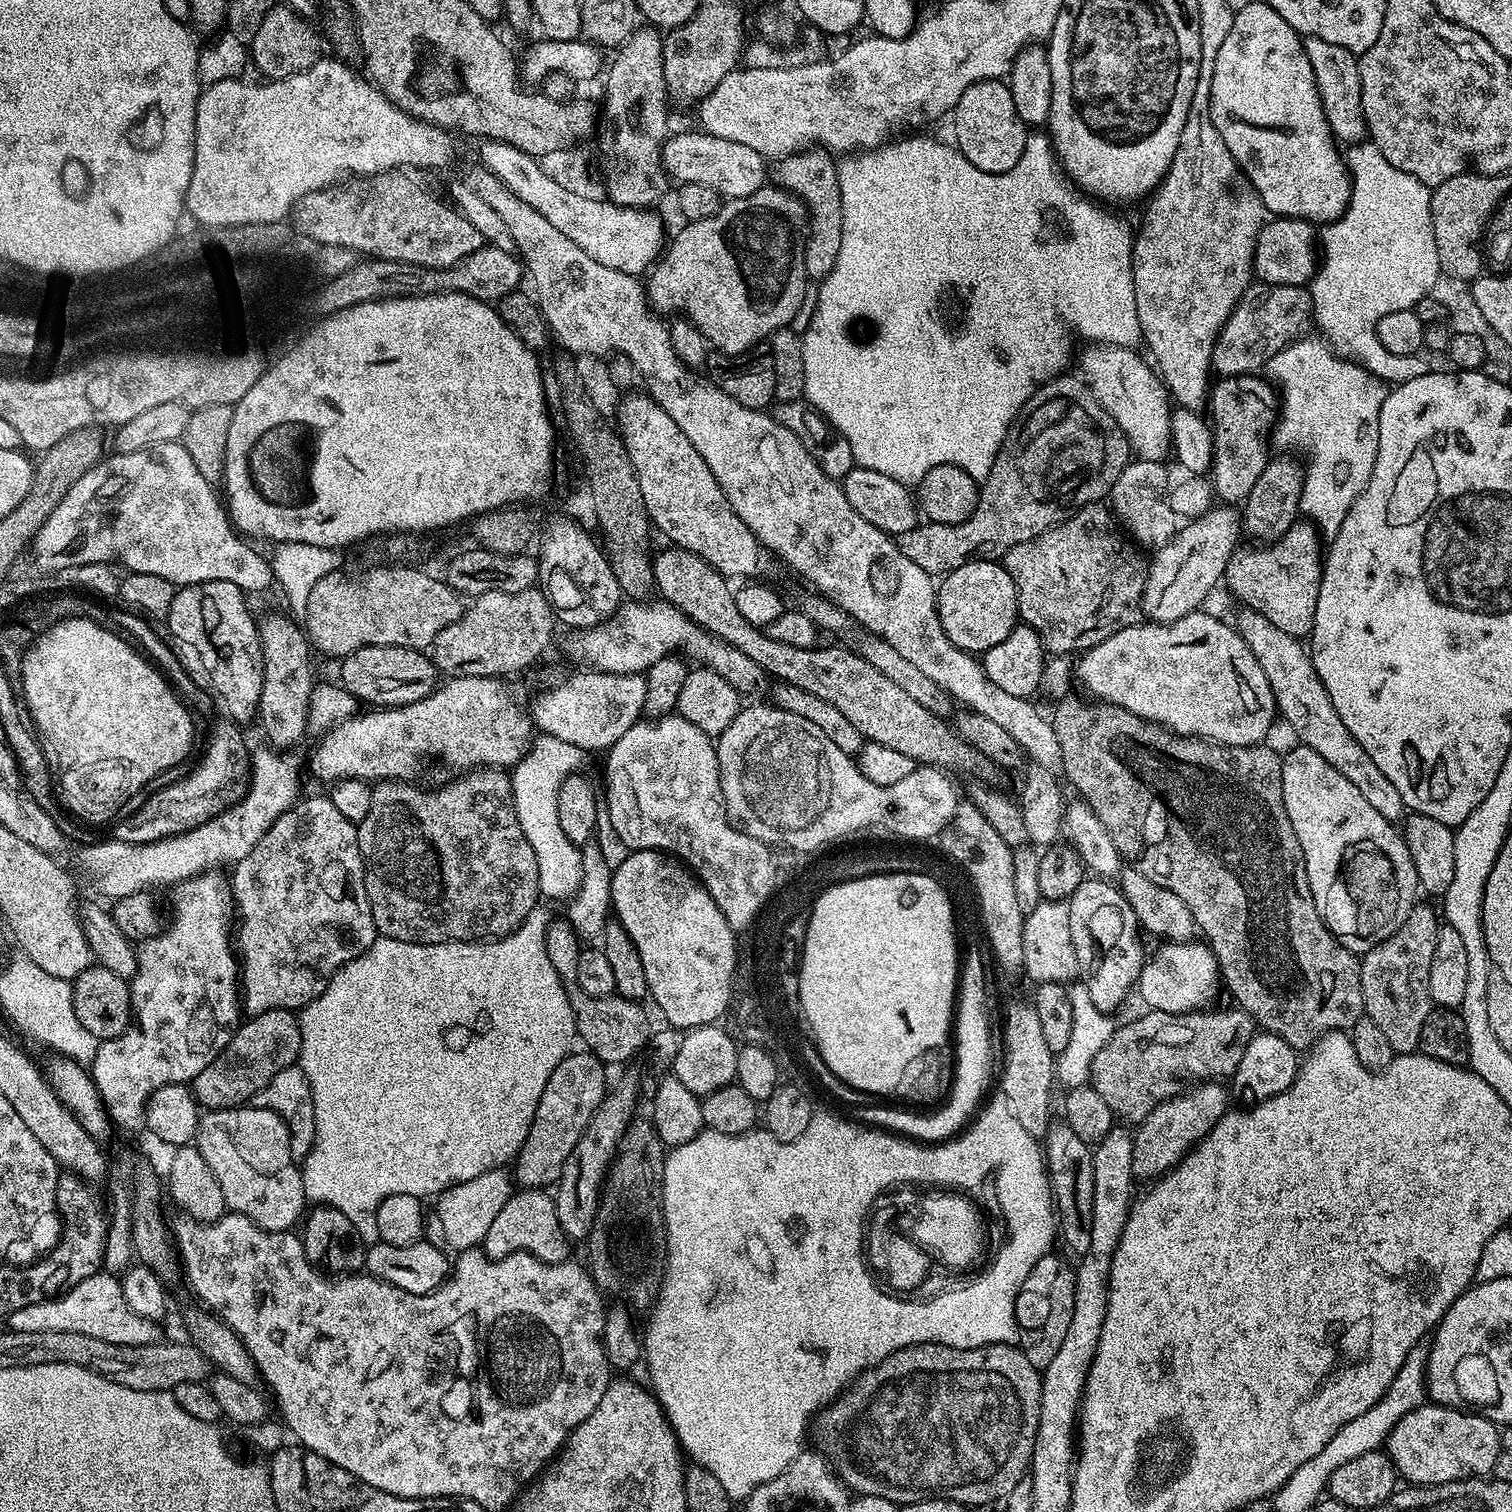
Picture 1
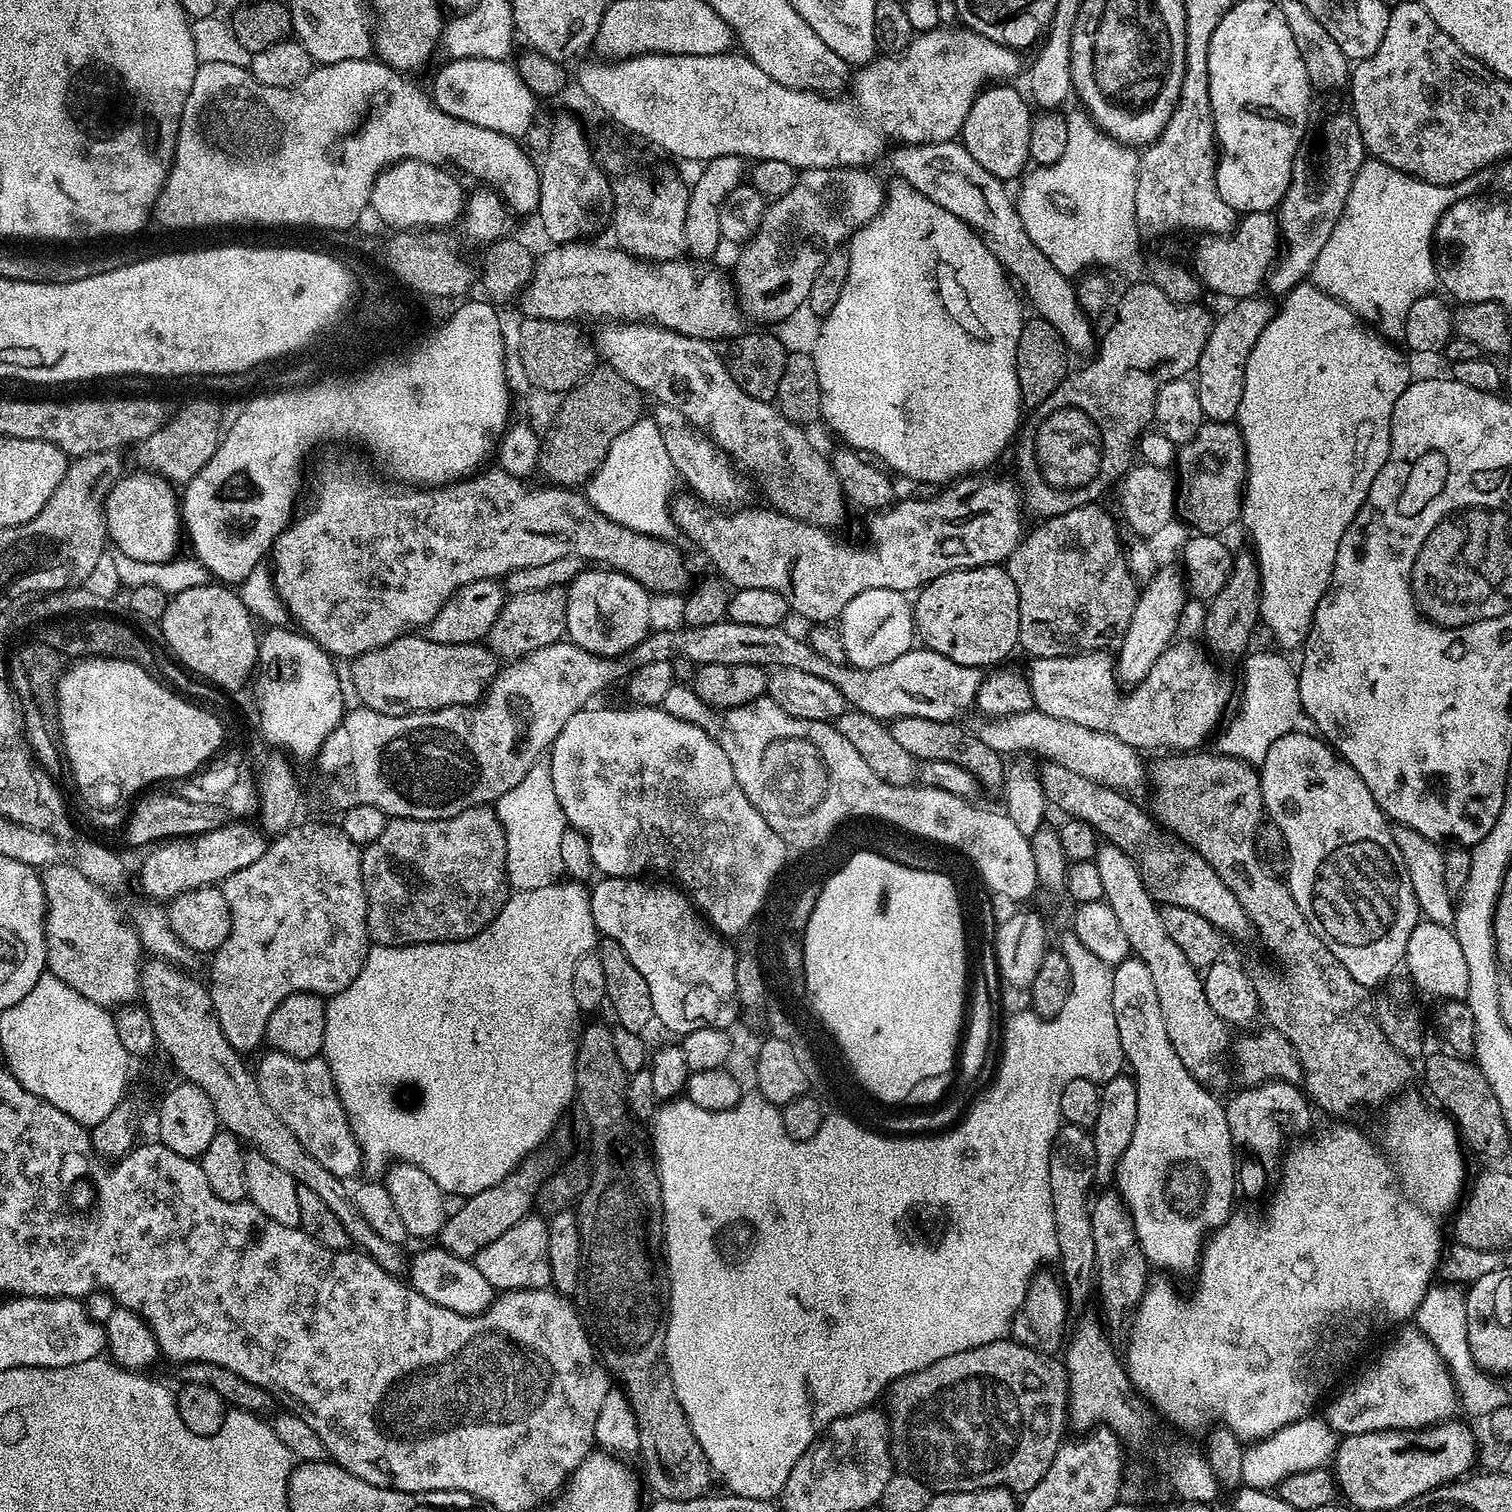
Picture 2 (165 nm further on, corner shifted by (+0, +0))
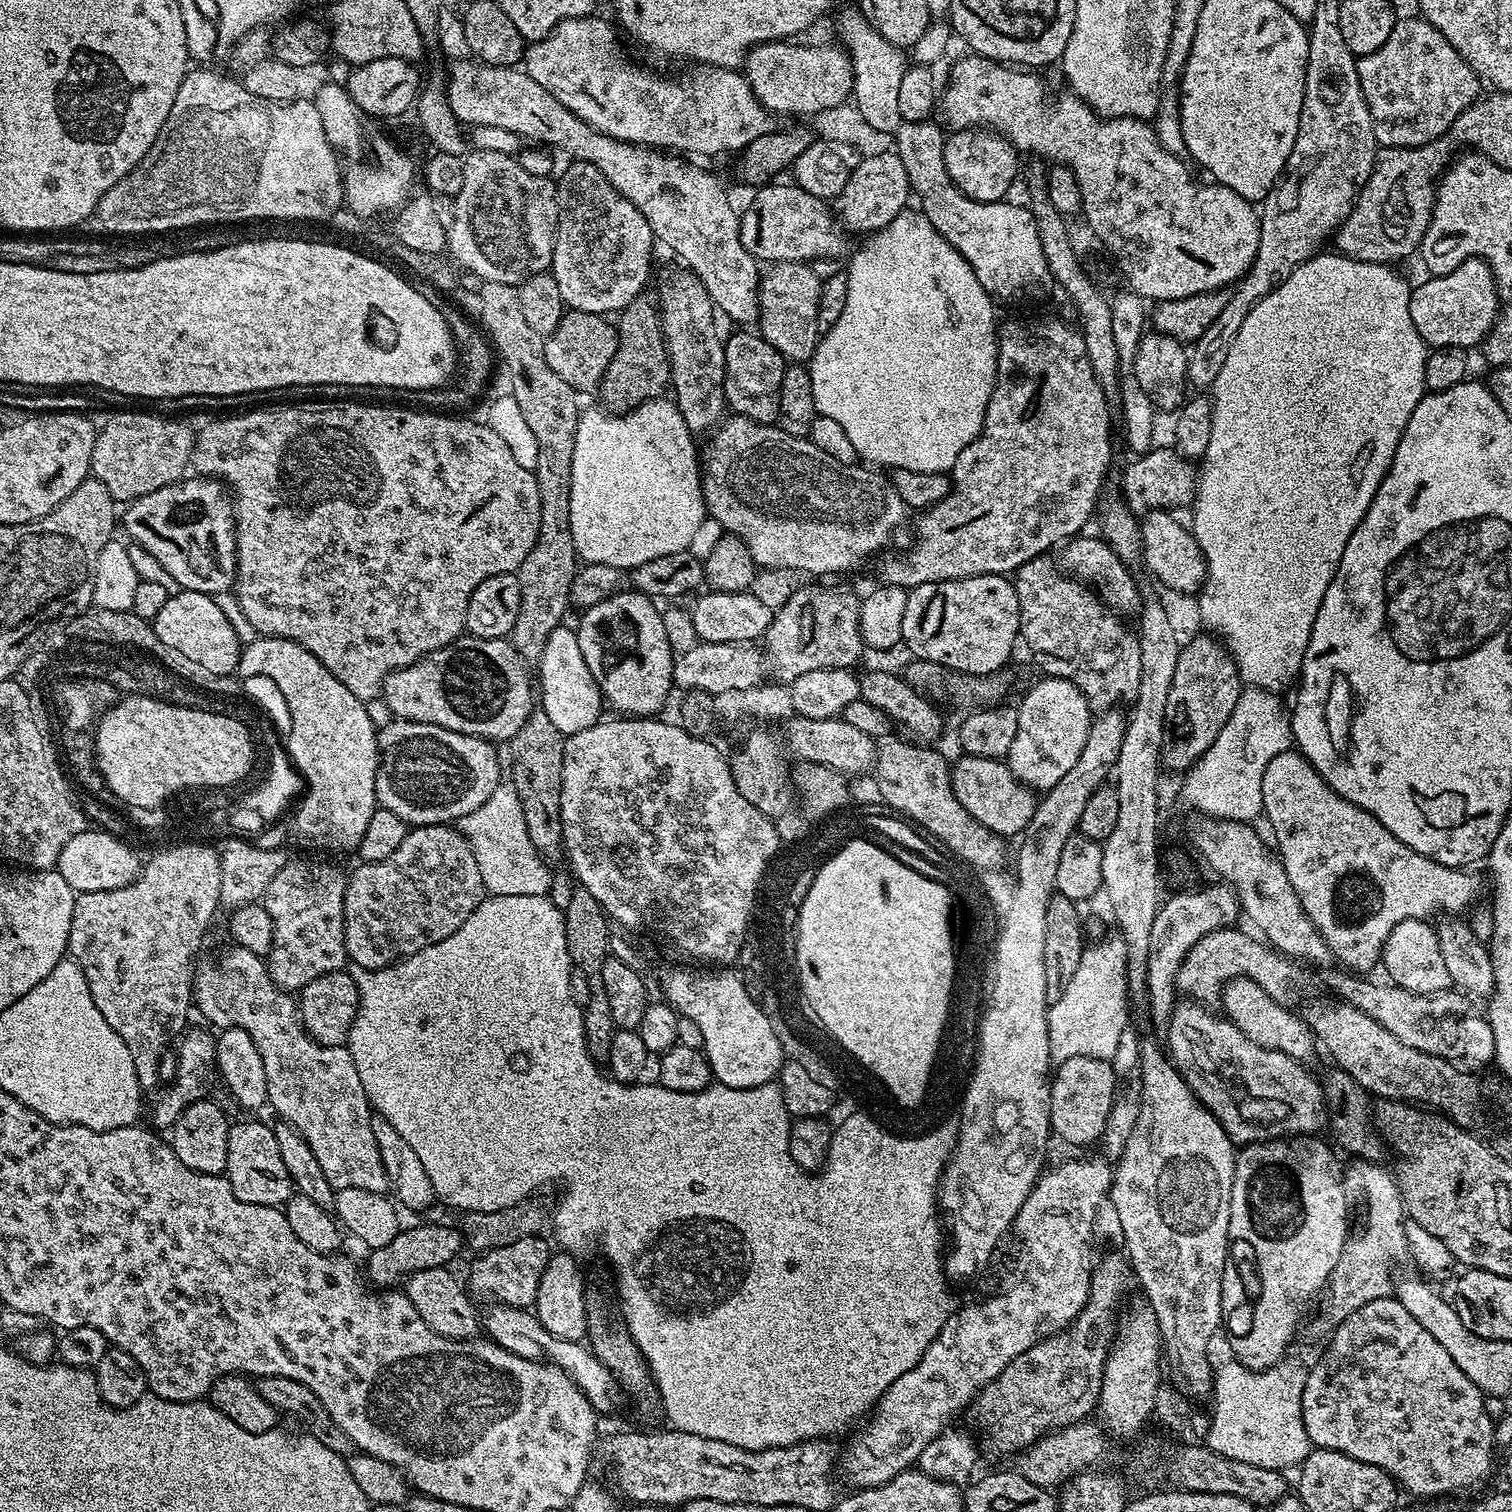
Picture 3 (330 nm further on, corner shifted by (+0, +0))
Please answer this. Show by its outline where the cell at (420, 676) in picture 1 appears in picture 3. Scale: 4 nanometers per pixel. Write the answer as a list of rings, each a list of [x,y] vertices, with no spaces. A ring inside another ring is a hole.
[[[465,634],[454,643],[426,654],[418,662],[389,674],[384,680],[382,697],[393,717],[401,720],[442,726],[446,730],[483,740],[508,742],[514,734],[518,734],[518,730],[522,730],[522,722],[526,722],[528,715],[534,711],[534,684],[528,681],[528,668],[529,665],[520,657],[511,639],[495,640]]]

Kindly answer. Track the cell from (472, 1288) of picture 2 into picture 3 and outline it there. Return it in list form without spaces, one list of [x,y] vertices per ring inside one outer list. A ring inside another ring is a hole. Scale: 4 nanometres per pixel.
[[[496,1304],[488,1313],[483,1313],[482,1328],[487,1339],[494,1340],[498,1346],[510,1350],[510,1354],[518,1354],[527,1360],[558,1365],[563,1372],[570,1374],[570,1378],[582,1390],[582,1394],[586,1394],[588,1401],[596,1407],[597,1413],[604,1414],[610,1411],[619,1400],[622,1400],[612,1371],[592,1353],[591,1347],[578,1340],[563,1340],[550,1334],[550,1330],[546,1330],[542,1322],[538,1322],[535,1311]]]

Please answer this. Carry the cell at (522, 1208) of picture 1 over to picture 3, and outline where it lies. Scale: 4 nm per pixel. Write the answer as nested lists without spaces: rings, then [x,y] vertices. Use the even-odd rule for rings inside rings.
[[[540,1236],[510,1242],[510,1246],[495,1248],[475,1257],[476,1261],[472,1264],[472,1277],[466,1280],[467,1287],[477,1297],[478,1295],[489,1296],[496,1304],[531,1309],[536,1303],[538,1282],[542,1282],[542,1270],[546,1270],[549,1255],[550,1247],[548,1248],[547,1242]]]

